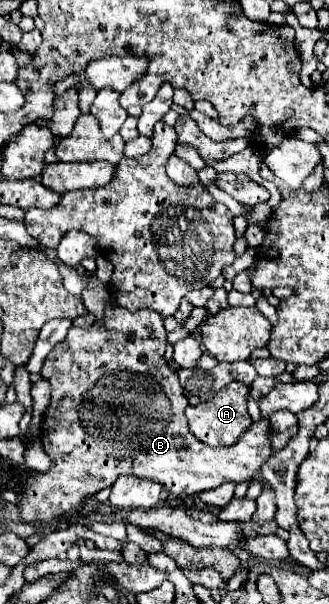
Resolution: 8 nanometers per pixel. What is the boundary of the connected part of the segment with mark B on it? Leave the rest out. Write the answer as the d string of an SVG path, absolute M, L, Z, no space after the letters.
M109 306L105 316L95 320L89 330L73 326L67 338L55 344L55 348L47 354L41 376L51 384L51 404L43 416L41 442L51 458L51 468L23 478L19 500L23 522L51 522L53 518L75 510L87 496L97 494L105 486L113 486L115 478L121 474L153 478L175 496L191 496L217 488L225 482L247 482L261 470L269 456L273 456L269 420L265 418L253 422L237 446L209 448L189 434L185 422L185 408L189 400L183 394L177 374L169 370L163 358L165 336L163 316L155 310L129 312L121 306Z

